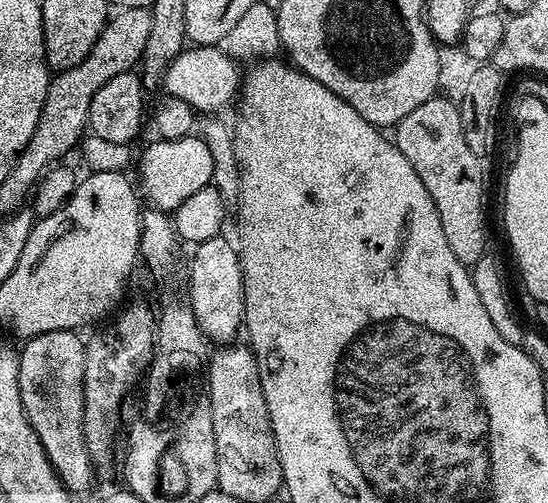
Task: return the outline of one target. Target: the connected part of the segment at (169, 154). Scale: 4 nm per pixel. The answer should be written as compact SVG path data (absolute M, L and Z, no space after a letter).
M194 134L187 135L183 139L159 139L154 141L143 151L143 156L138 156L137 167L139 163L139 179L138 186L141 188L141 195L144 200L147 199L152 208L156 211L166 211L174 213L181 205L181 201L193 197L193 193L197 193L197 189L205 189L212 186L213 177L213 158L209 153L209 148L205 145L205 141Z

